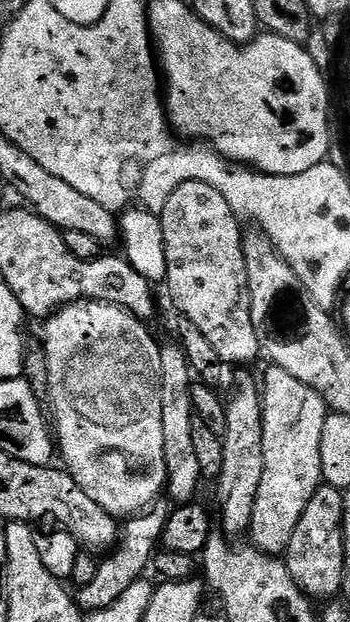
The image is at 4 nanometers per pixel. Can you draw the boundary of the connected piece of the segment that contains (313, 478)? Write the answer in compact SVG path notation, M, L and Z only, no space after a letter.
M274 367L268 370L261 377L265 472L261 474L261 488L257 491L257 504L253 507L249 541L263 553L283 555L289 547L289 539L293 539L293 531L297 531L297 523L301 523L301 515L305 515L305 507L309 507L309 499L313 499L320 485L324 484L321 471L321 435L325 431L329 410L321 395L313 391L313 387L301 383L301 379L293 379L289 371Z

